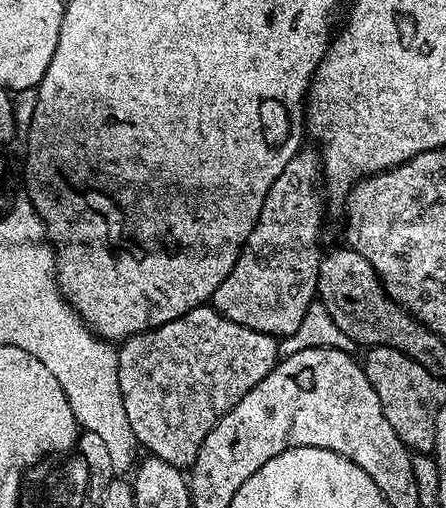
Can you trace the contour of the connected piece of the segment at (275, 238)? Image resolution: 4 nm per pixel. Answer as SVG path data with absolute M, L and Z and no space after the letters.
M301 148L297 154L282 168L282 176L270 184L270 192L266 192L266 200L262 204L262 212L250 232L244 245L244 251L238 256L230 276L218 284L212 293L210 305L226 320L234 320L234 324L242 324L246 328L254 328L254 332L268 334L277 340L290 336L302 324L302 316L306 316L306 308L317 301L316 285L320 275L320 221L324 218L324 194L322 189L322 159L315 149Z

